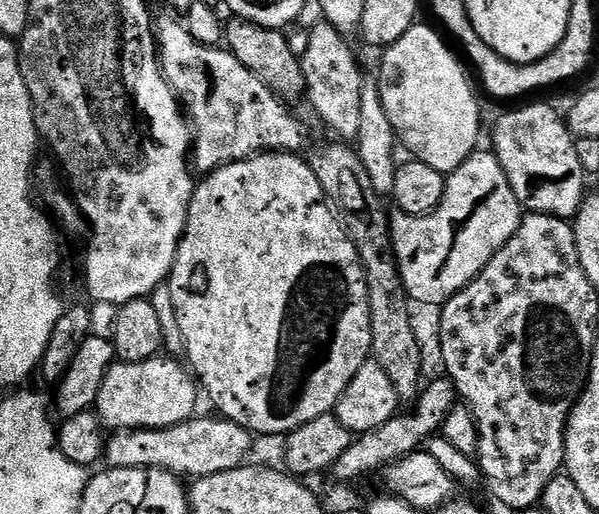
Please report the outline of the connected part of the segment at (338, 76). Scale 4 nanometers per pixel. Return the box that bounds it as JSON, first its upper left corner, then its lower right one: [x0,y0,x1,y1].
[300,23,364,139]

